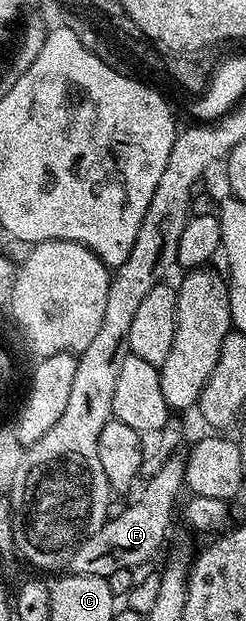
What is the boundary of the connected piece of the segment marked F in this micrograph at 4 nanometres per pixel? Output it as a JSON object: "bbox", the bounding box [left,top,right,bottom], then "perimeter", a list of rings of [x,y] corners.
{"bbox":[69,454,186,578],"perimeter":[[[180,454],[180,456],[170,457],[166,465],[143,486],[142,497],[135,504],[127,503],[124,514],[120,514],[120,518],[107,519],[106,523],[100,526],[100,530],[96,530],[96,534],[92,534],[84,542],[80,542],[77,550],[70,555],[69,571],[76,574],[92,574],[109,578],[112,574],[116,574],[116,570],[141,569],[141,564],[148,563],[161,550],[162,543],[166,540],[166,531],[170,528],[170,519],[174,516],[174,506],[178,502],[178,495],[184,492],[185,478],[186,456]]]}

